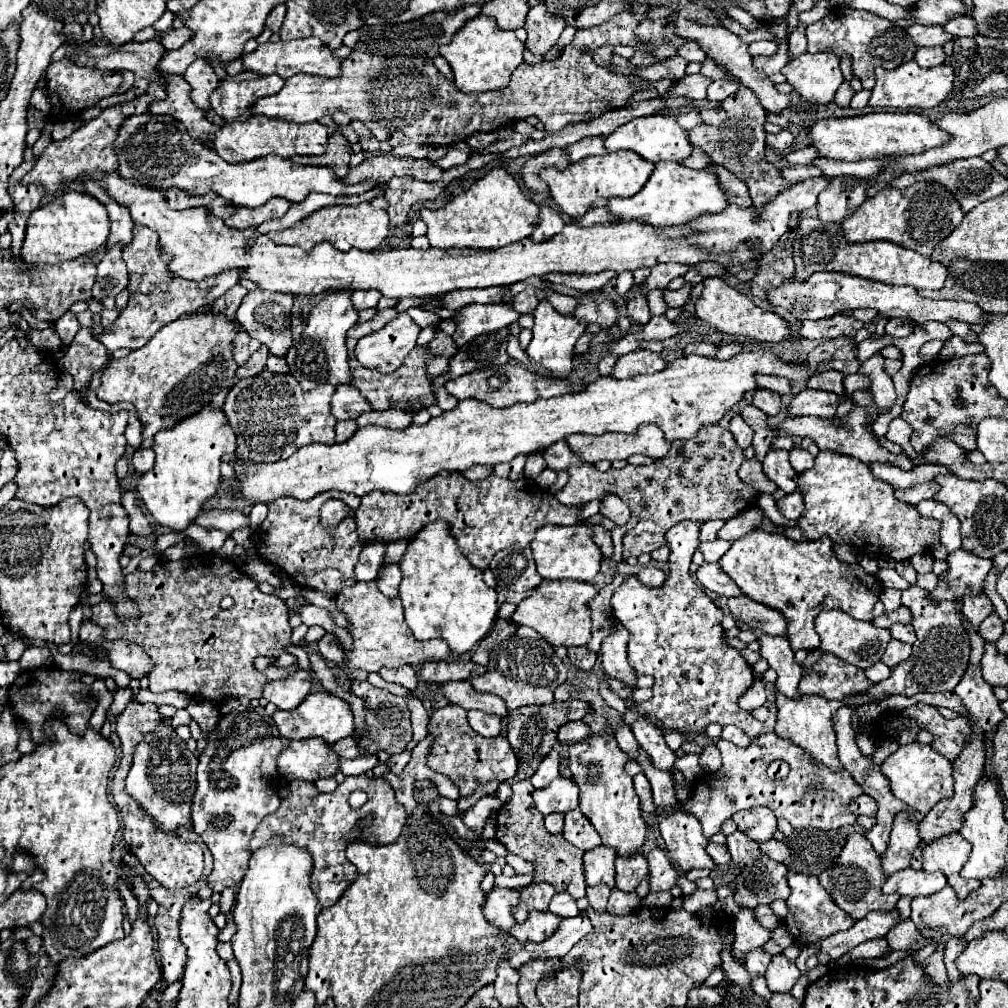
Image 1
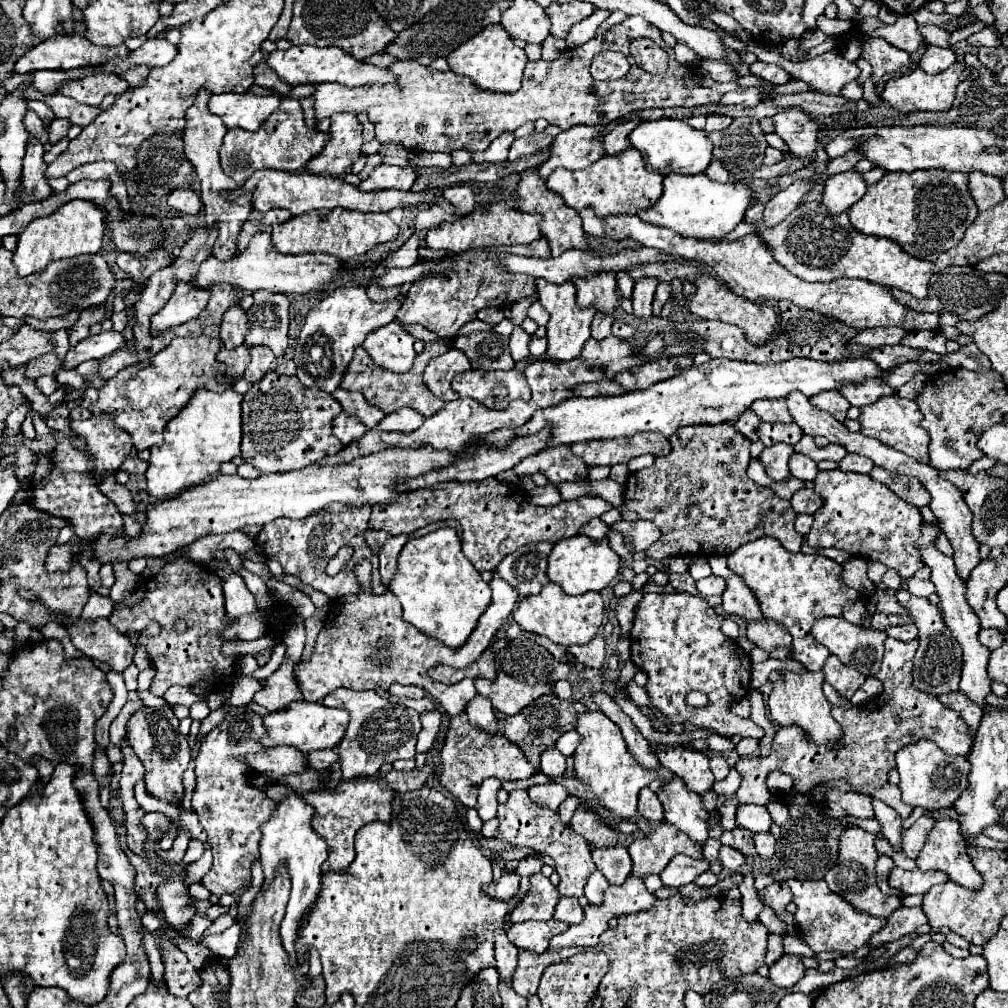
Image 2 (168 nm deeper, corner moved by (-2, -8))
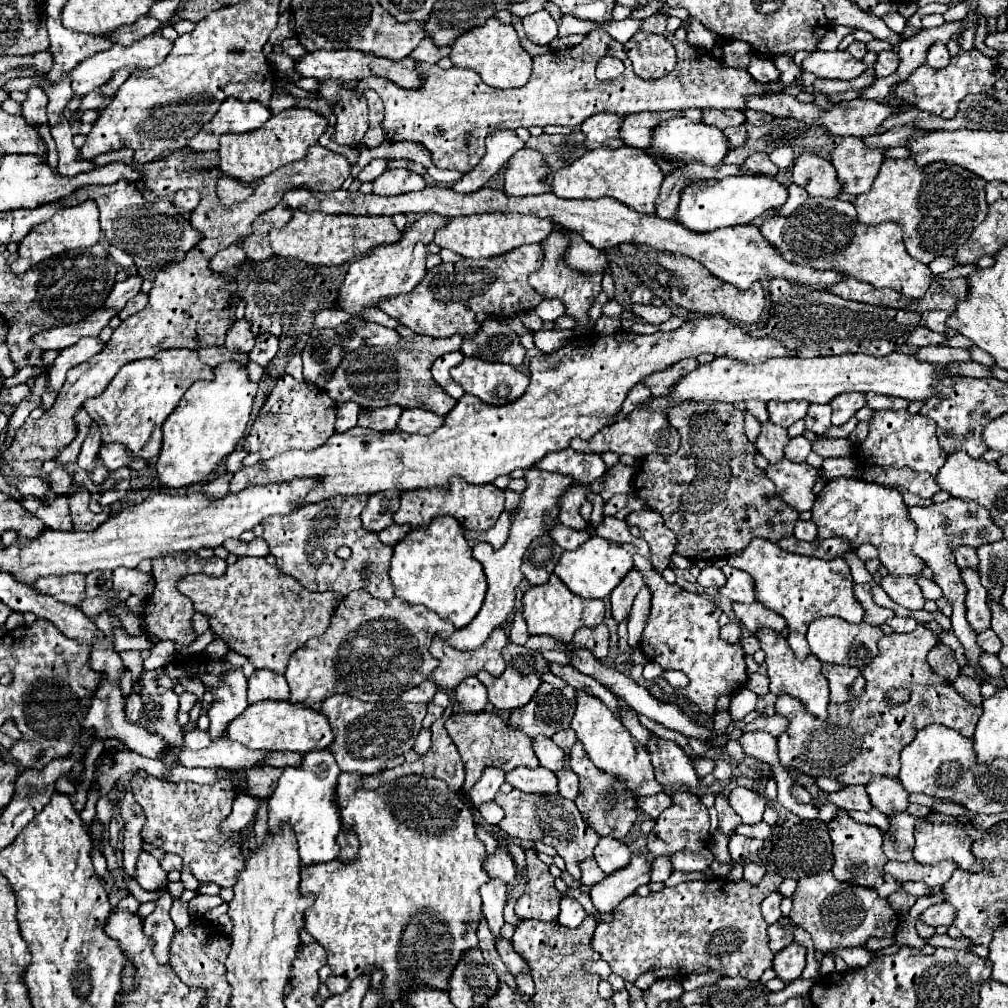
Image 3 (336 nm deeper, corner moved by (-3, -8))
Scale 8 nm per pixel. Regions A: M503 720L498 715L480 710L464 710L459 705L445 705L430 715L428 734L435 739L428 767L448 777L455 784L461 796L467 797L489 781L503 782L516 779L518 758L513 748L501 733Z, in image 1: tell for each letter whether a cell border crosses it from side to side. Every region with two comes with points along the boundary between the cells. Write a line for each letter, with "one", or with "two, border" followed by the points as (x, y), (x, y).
A: two, border (467, 710), (467, 722), (473, 729), (486, 737), (498, 736)

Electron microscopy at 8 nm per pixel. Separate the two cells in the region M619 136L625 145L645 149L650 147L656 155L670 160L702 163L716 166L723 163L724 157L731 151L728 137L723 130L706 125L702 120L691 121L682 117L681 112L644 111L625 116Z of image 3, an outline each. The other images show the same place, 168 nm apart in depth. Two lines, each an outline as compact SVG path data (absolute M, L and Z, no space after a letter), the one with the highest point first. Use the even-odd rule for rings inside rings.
M644 111L625 116L619 136L625 145L646 150L651 144L654 128L678 116L681 112Z
M678 116L664 121L654 128L653 138L649 146L656 155L670 160L702 163L708 166L716 166L723 163L724 157L731 151L728 137L723 130L714 126L706 125L702 120L691 121L691 119Z

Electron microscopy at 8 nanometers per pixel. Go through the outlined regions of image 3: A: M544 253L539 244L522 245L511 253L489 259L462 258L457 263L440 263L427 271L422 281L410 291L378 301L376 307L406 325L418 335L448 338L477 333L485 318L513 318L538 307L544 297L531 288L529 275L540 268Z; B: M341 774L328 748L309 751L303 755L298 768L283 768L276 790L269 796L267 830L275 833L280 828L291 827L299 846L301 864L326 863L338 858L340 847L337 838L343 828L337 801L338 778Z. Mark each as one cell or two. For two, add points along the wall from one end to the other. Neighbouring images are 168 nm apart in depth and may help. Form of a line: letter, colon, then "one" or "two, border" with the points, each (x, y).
A: one
B: one

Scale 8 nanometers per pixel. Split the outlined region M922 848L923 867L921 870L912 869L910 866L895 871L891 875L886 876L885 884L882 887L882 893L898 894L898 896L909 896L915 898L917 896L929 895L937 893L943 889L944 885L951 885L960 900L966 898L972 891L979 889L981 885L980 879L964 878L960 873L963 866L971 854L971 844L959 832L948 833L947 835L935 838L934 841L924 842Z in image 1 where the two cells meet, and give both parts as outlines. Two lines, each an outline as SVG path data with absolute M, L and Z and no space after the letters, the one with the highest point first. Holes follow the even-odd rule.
M959 832L948 833L935 838L934 841L924 842L921 848L923 870L943 872L948 884L955 889L960 900L979 889L980 879L967 879L960 873L971 854L972 847Z
M909 866L886 876L882 893L915 898L937 893L947 884L948 881L943 872L927 872L923 868L915 870Z

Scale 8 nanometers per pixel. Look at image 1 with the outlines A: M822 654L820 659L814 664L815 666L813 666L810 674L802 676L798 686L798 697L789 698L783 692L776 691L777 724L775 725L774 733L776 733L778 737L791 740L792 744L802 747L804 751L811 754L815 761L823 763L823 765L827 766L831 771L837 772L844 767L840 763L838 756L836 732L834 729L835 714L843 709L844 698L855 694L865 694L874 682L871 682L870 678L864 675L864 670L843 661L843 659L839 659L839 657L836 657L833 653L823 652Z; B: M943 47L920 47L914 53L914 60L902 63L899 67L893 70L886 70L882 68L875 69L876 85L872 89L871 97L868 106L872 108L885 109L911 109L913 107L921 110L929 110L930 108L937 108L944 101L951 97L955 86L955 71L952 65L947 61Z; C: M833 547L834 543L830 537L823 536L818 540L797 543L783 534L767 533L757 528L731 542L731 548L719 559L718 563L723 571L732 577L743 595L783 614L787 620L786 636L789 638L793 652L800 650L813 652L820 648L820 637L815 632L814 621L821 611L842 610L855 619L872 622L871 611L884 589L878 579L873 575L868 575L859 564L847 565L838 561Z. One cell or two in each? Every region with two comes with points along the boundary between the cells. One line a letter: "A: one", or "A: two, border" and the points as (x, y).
A: two, border (799, 692), (802, 691), (807, 694), (817, 693), (842, 702)
B: two, border (913, 60), (925, 68), (937, 66), (946, 61)
C: one

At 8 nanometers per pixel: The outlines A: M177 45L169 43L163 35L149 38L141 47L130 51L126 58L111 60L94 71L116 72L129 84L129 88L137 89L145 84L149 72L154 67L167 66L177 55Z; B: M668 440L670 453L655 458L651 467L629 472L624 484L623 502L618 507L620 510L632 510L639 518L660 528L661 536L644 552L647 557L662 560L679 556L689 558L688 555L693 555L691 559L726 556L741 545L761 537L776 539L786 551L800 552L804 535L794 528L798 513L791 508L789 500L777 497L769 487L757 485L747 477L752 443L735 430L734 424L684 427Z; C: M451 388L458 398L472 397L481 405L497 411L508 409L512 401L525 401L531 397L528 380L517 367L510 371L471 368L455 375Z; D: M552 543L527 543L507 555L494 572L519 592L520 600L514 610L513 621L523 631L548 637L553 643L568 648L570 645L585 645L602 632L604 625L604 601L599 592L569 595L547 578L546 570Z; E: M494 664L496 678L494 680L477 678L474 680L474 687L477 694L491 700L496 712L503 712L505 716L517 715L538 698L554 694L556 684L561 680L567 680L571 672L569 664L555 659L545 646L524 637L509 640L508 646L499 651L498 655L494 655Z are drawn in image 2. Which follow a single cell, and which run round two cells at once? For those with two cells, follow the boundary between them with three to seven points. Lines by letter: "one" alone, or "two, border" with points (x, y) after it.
A: two, border (151, 68), (145, 64), (134, 64), (124, 71), (117, 73)
B: one
C: one
D: two, border (548, 580), (536, 594), (520, 598)
E: one

